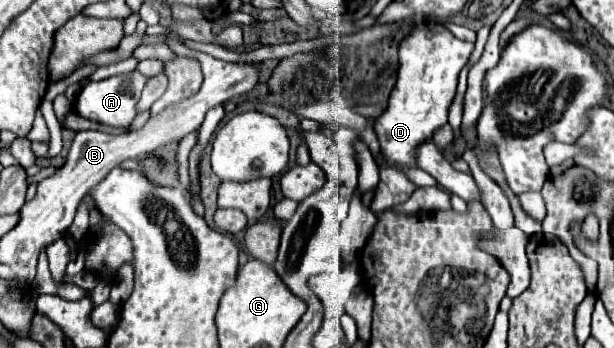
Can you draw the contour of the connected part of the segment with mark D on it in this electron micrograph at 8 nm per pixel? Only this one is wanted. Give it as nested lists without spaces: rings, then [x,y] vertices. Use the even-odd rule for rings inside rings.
[[[422,23],[400,43],[398,81],[390,93],[388,109],[374,123],[380,155],[386,167],[380,167],[380,183],[376,185],[372,205],[396,205],[416,191],[406,169],[418,167],[418,147],[448,123],[448,109],[456,95],[458,73],[468,63],[472,51],[474,43],[456,39],[440,23]]]

